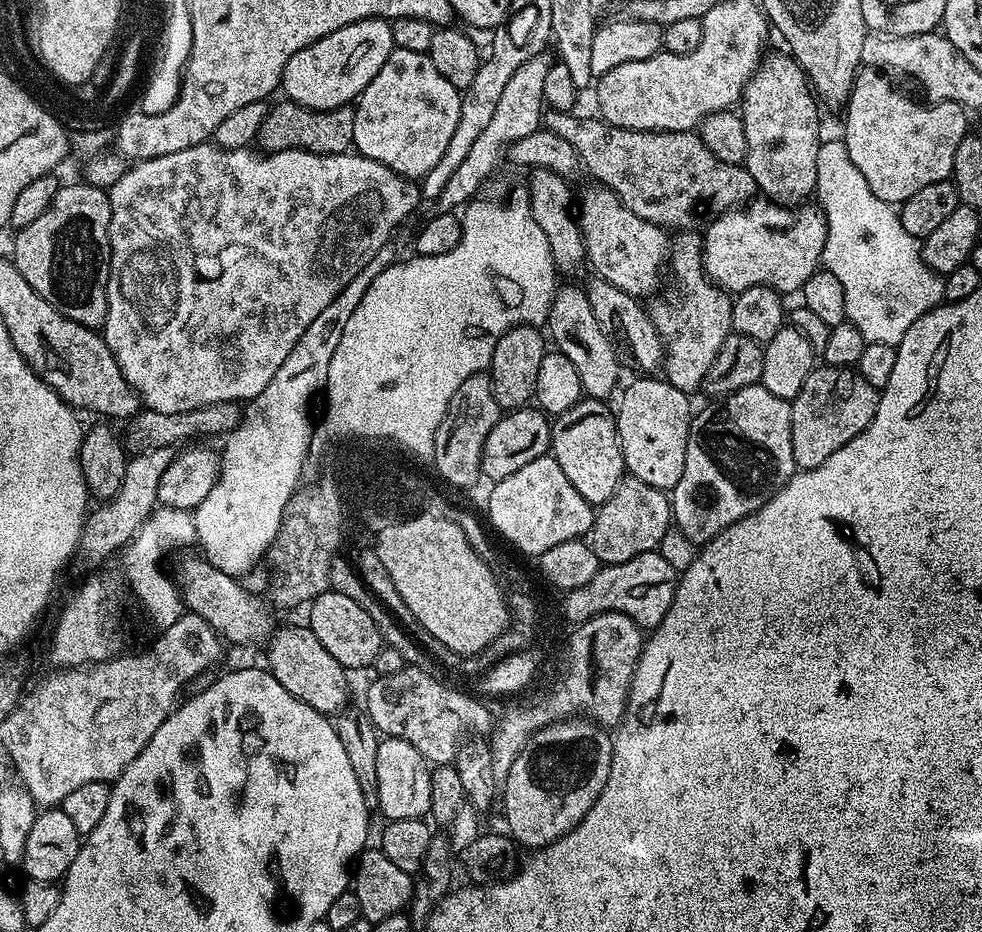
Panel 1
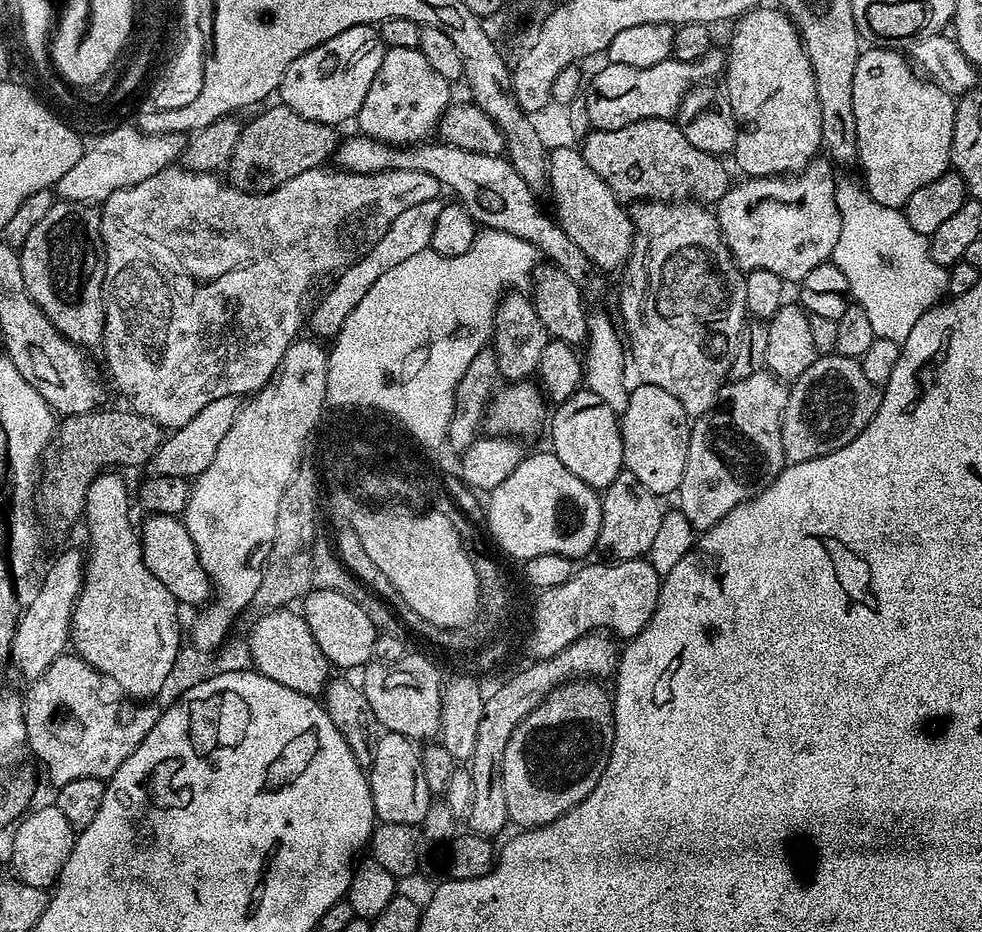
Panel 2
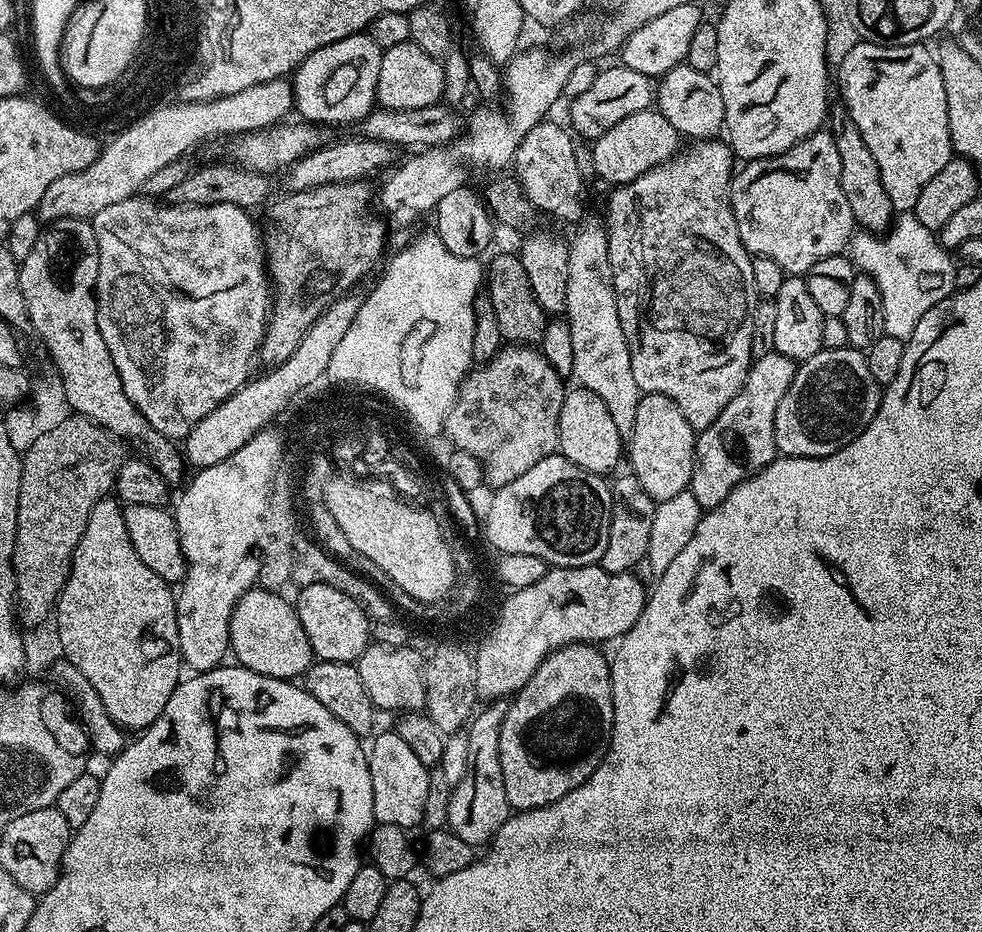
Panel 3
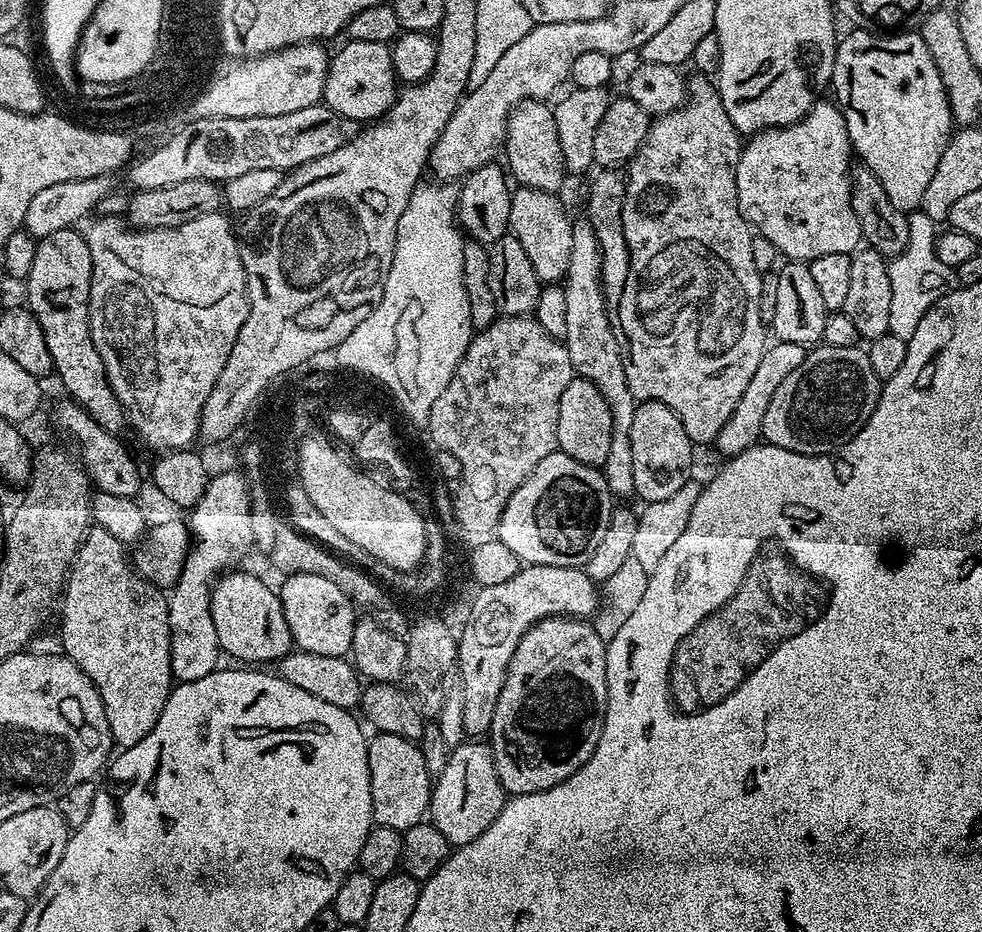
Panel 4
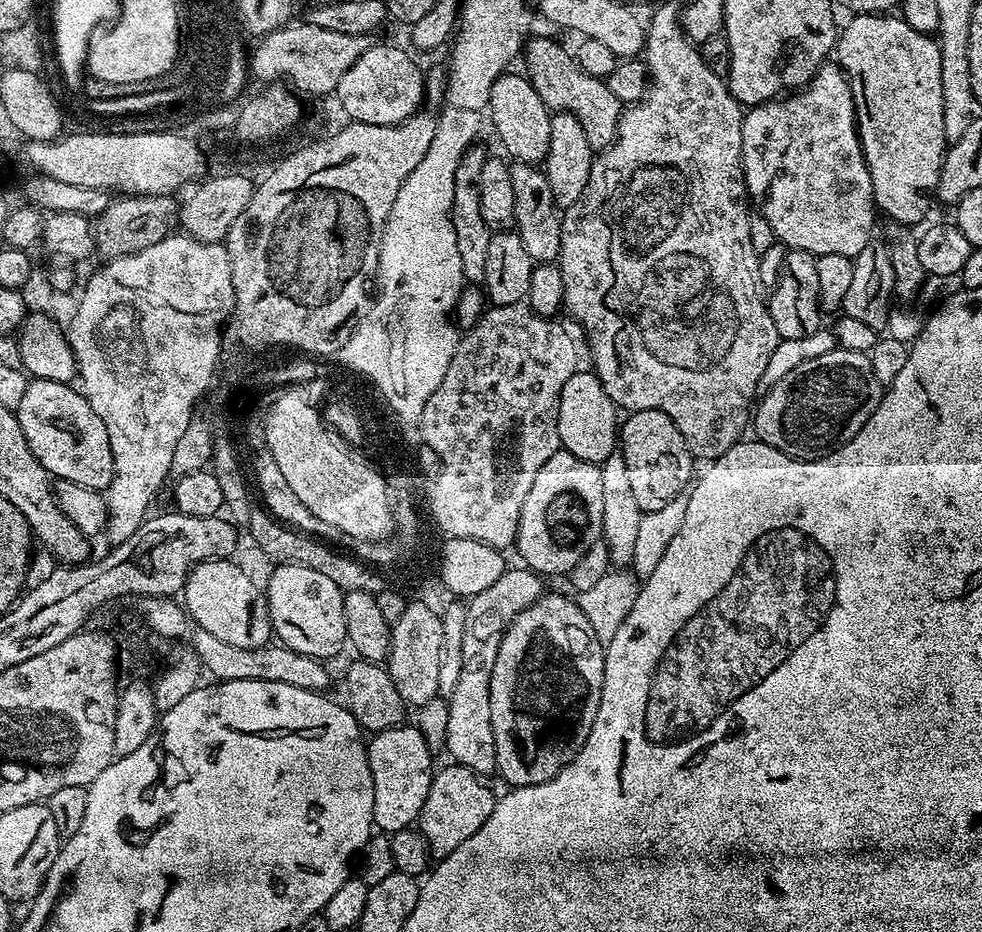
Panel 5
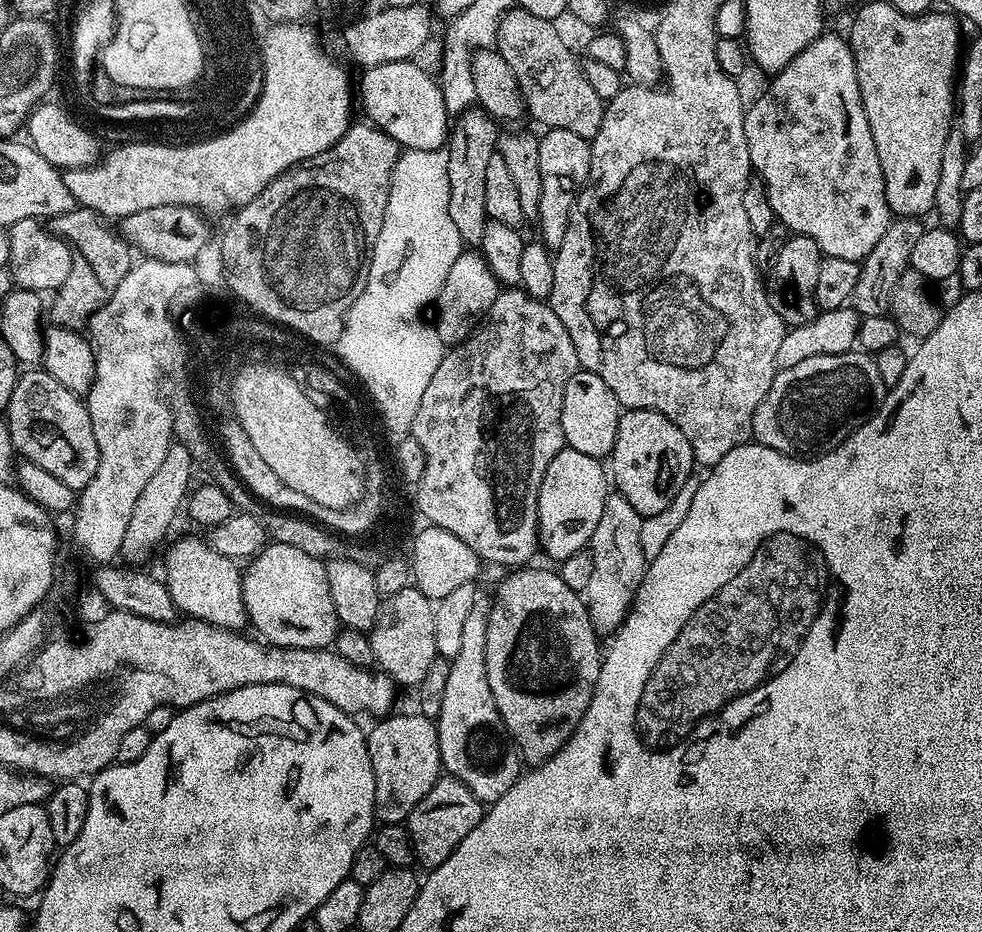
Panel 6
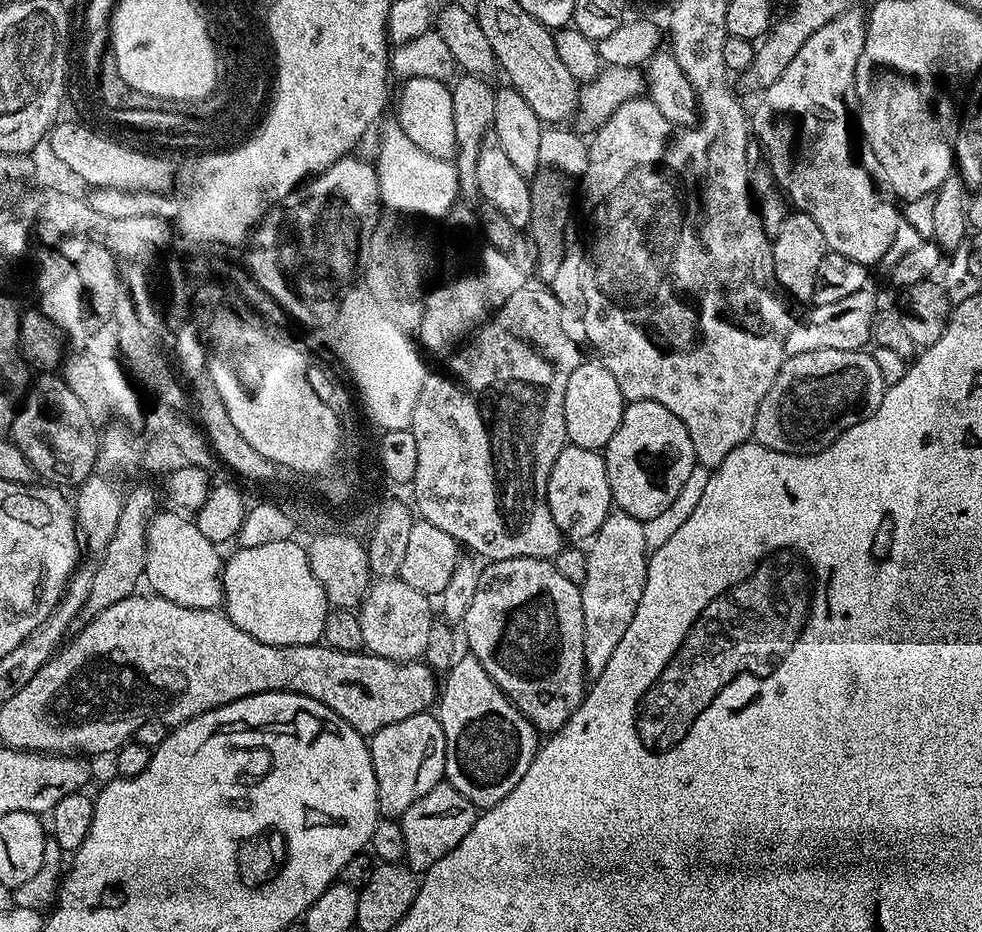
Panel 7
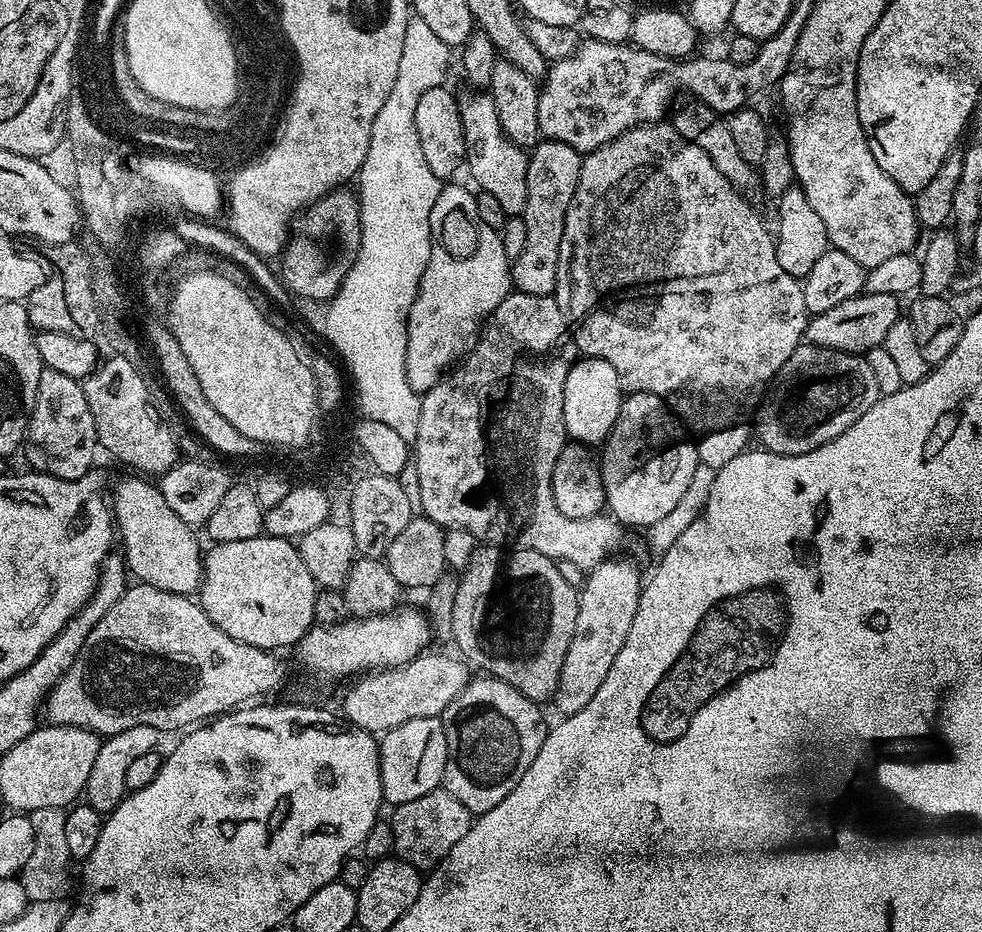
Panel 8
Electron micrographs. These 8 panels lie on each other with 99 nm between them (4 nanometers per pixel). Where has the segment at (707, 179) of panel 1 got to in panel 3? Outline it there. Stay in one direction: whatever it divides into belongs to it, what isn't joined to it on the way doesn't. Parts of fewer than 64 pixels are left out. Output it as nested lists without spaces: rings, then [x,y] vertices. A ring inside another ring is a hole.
[[[655,107],[638,110],[638,114],[630,114],[618,122],[606,134],[597,140],[591,141],[591,150],[594,160],[594,170],[600,180],[604,179],[608,186],[629,184],[634,178],[646,174],[654,166],[666,162],[676,155],[681,147],[682,137]]]

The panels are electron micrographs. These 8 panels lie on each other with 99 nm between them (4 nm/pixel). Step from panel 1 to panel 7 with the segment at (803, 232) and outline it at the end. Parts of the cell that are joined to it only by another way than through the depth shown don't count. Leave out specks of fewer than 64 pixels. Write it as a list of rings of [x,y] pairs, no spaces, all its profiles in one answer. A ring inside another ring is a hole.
[[[859,7],[846,10],[844,14],[838,14],[834,22],[826,22],[822,30],[806,38],[802,50],[794,54],[794,59],[790,61],[790,66],[786,66],[782,78],[778,78],[774,86],[759,93],[760,101],[757,102],[756,109],[751,109],[750,112],[750,132],[770,166],[775,187],[783,193],[795,211],[814,218],[814,223],[822,229],[822,238],[826,238],[828,251],[846,254],[846,258],[854,258],[854,262],[876,266],[894,242],[894,230],[898,230],[902,212],[887,195],[884,197],[880,193],[880,188],[872,177],[873,169],[868,169],[856,157],[856,67],[862,46],[866,42],[868,25],[865,13],[860,11]]]

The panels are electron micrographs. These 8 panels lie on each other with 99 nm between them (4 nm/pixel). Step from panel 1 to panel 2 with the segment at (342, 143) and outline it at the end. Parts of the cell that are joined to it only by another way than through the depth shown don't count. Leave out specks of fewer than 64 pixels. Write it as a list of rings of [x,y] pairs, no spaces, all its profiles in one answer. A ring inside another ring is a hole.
[[[276,102],[273,108],[265,107],[263,110],[265,112],[260,112],[252,121],[245,123],[241,130],[241,136],[238,138],[237,145],[234,146],[233,153],[230,154],[228,158],[228,163],[226,165],[226,179],[229,184],[234,184],[237,186],[275,186],[278,184],[284,184],[290,178],[294,178],[298,174],[302,174],[306,170],[314,170],[315,168],[327,165],[329,161],[333,159],[336,155],[336,145],[338,143],[338,135],[336,136],[337,129],[330,124],[323,124],[322,122],[314,122],[310,118],[302,118],[302,114],[298,114],[294,110],[290,110],[282,102]]]

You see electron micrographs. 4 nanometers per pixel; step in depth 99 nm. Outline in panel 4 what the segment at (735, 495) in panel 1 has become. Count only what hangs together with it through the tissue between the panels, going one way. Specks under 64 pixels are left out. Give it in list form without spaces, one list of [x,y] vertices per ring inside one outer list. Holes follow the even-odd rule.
[[[772,342],[765,347],[762,362],[758,362],[758,370],[754,370],[754,378],[750,378],[742,398],[738,398],[738,406],[734,406],[734,414],[730,414],[730,422],[722,426],[714,442],[714,448],[717,448],[724,458],[731,458],[737,456],[739,452],[745,452],[761,439],[766,406],[770,406],[770,398],[774,398],[774,390],[782,386],[782,378],[786,378],[790,370],[798,370],[798,366],[802,366],[805,355],[805,345],[794,342]]]

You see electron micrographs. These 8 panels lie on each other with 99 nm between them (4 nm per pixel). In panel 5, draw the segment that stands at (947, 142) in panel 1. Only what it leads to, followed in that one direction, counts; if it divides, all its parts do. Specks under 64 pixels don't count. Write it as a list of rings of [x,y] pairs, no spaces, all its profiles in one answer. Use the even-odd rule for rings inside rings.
[[[862,12],[851,17],[848,25],[839,29],[834,49],[835,63],[839,64],[840,71],[848,77],[854,106],[856,107],[856,130],[860,134],[860,149],[864,155],[866,166],[870,170],[870,182],[874,186],[874,196],[877,207],[886,215],[889,221],[909,226],[923,225],[924,215],[934,205],[936,187],[940,177],[940,167],[944,161],[946,141],[942,130],[942,58],[940,57],[939,43],[929,33],[919,32],[909,26],[905,20],[896,14],[877,14],[875,12]]]

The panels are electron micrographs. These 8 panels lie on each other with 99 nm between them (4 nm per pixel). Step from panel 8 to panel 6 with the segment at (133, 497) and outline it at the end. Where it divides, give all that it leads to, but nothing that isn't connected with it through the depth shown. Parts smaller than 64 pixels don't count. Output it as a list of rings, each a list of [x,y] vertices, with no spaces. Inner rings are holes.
[[[186,538],[174,541],[164,556],[162,580],[168,587],[170,598],[185,617],[193,620],[205,620],[206,623],[213,624],[216,628],[231,630],[243,629],[248,624],[248,615],[244,609],[244,599],[242,598],[242,572],[237,561],[218,554],[218,550],[211,548],[203,539]]]

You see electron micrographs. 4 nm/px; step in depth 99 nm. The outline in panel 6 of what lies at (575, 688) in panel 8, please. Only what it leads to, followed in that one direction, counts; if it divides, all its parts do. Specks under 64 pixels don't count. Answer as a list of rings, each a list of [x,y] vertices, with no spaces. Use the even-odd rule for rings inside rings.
[[[609,491],[606,506],[602,506],[602,518],[592,535],[590,551],[594,558],[594,571],[590,573],[590,586],[586,593],[586,603],[590,622],[596,635],[611,637],[620,629],[628,616],[632,600],[644,581],[646,561],[642,554],[642,518],[630,502],[618,491]]]

